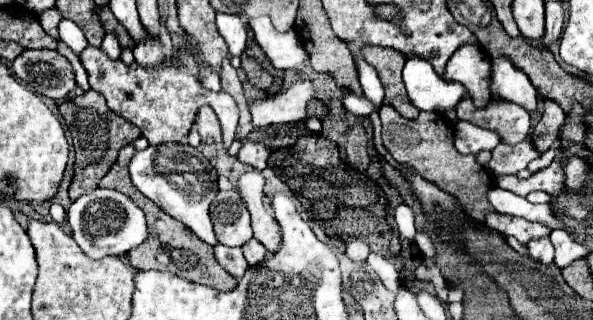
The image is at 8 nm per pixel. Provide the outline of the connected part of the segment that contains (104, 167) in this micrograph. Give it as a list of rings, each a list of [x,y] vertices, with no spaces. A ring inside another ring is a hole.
[[[82,94],[74,98],[74,102],[62,102],[58,106],[58,112],[64,118],[68,130],[74,134],[72,142],[76,152],[76,166],[68,194],[70,200],[76,200],[78,196],[88,194],[98,186],[100,178],[108,172],[108,168],[116,160],[118,150],[126,146],[130,140],[138,138],[140,130],[132,122],[124,120],[120,114],[112,112],[102,94]]]

